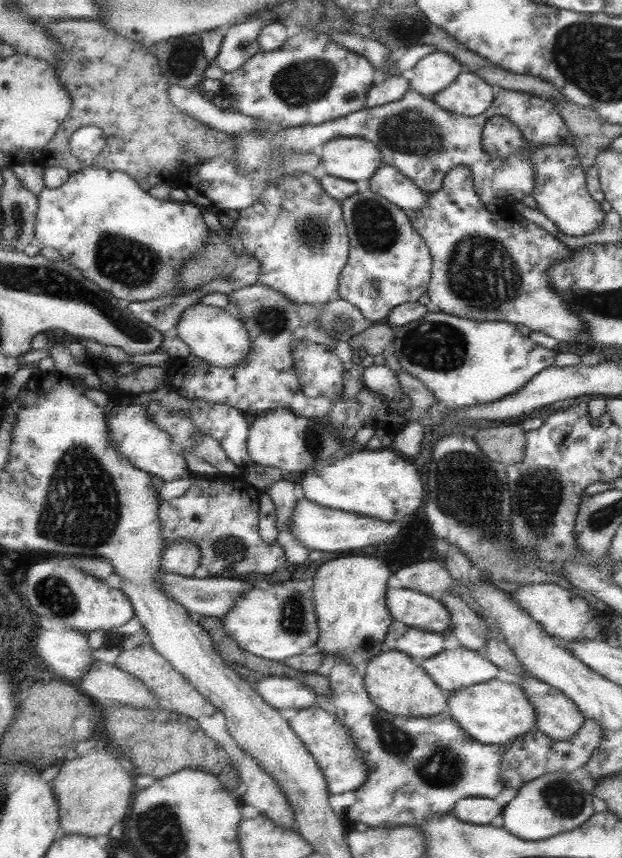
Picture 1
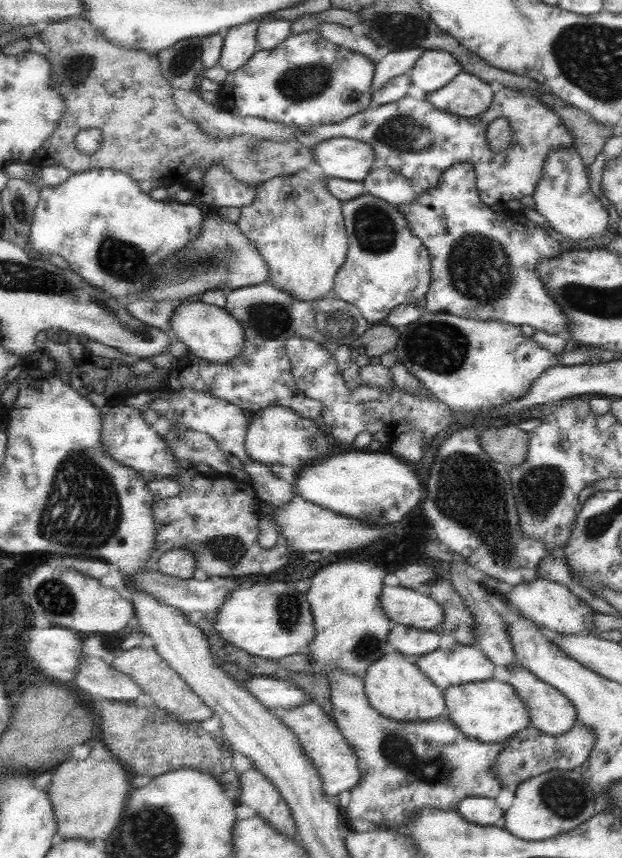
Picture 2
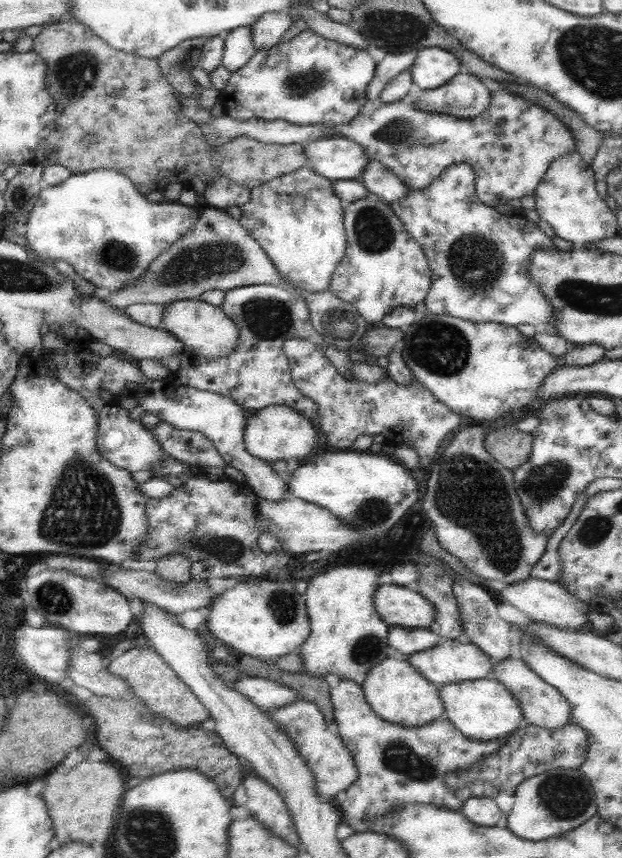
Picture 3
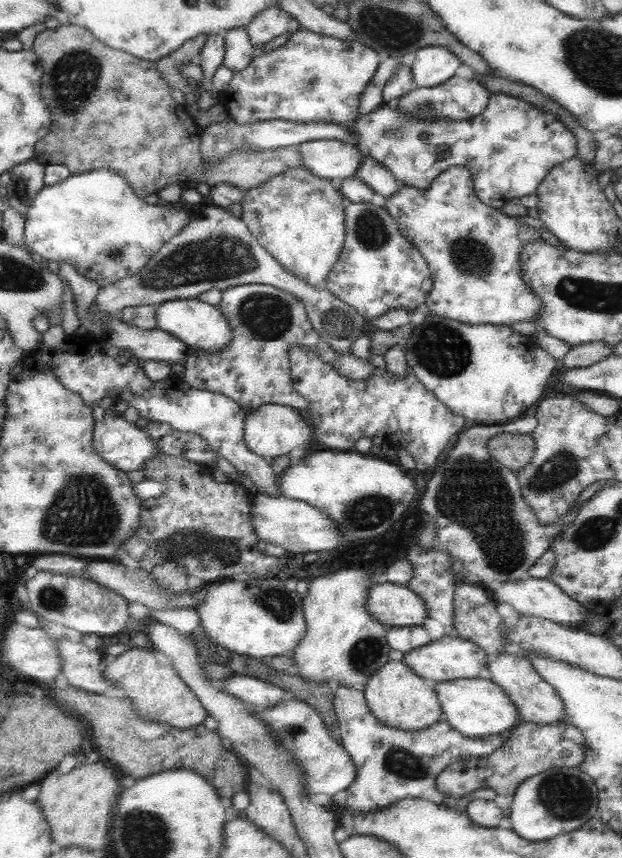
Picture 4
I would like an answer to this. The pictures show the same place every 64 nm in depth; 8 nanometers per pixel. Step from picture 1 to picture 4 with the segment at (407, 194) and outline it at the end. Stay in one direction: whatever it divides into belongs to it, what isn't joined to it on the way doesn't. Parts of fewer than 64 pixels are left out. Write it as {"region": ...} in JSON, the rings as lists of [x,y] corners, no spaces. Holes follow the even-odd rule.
{"region":[[[363,156],[361,166],[355,172],[355,178],[361,180],[369,190],[373,190],[375,194],[381,194],[385,200],[393,194],[397,194],[397,190],[401,188],[401,184],[393,178],[393,174],[383,166],[377,164],[373,158]]]}

